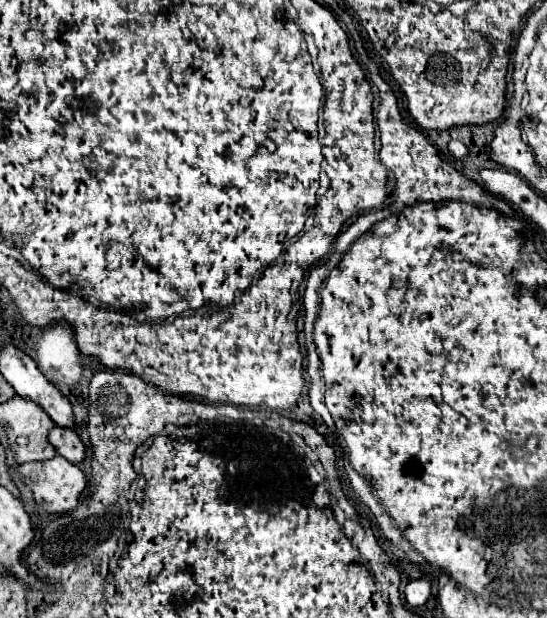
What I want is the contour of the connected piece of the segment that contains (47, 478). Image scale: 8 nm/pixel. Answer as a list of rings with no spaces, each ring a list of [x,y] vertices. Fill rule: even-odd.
[[[54,455],[52,459],[46,459],[46,461],[24,463],[24,465],[20,465],[18,473],[22,475],[22,481],[34,493],[34,501],[46,513],[68,513],[68,511],[72,511],[78,503],[78,495],[82,493],[82,489],[86,485],[84,473],[76,465],[72,465],[68,459],[64,459],[62,455]]]

